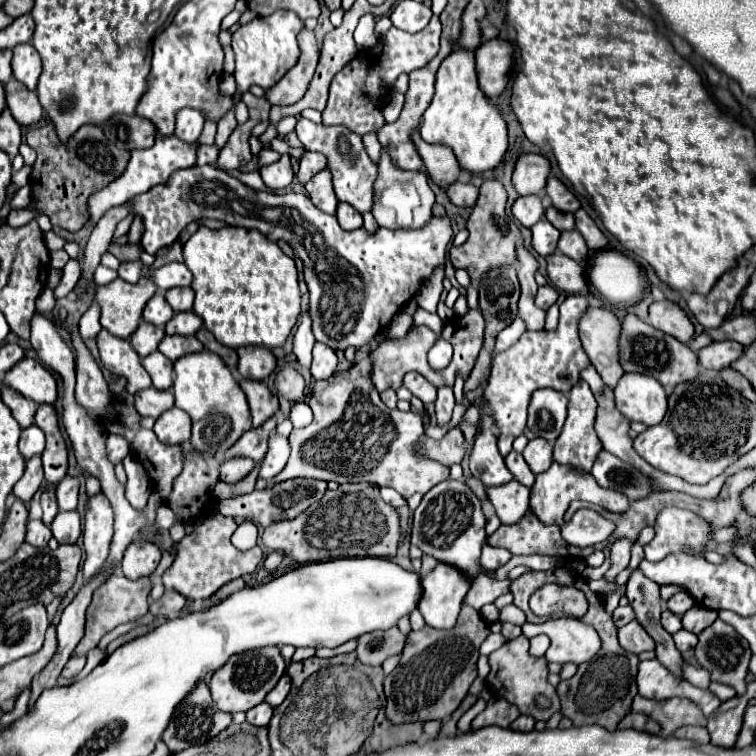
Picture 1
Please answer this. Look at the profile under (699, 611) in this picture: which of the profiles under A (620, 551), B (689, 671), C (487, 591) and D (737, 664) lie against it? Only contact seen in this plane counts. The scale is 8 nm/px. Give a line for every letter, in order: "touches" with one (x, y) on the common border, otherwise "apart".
A: apart
B: apart
C: apart
D: touches (708, 626)

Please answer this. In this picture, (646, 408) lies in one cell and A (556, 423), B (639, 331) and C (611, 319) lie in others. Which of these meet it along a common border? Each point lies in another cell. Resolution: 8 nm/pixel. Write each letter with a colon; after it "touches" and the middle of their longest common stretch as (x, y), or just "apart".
A: apart
B: touches (649, 375)
C: touches (618, 379)

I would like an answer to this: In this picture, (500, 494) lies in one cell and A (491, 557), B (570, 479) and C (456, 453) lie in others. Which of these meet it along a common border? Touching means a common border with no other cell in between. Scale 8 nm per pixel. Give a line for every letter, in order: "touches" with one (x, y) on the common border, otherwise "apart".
A: apart
B: touches (529, 499)
C: apart

